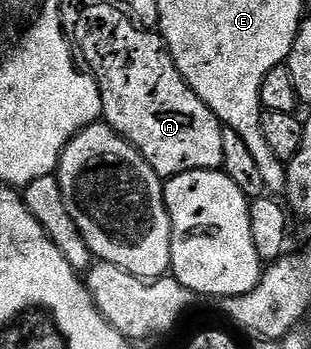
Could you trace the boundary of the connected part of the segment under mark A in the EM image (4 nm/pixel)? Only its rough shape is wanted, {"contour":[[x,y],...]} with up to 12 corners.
{"contour":[[83,32],[112,126],[164,180],[220,169],[225,127],[163,35]]}

